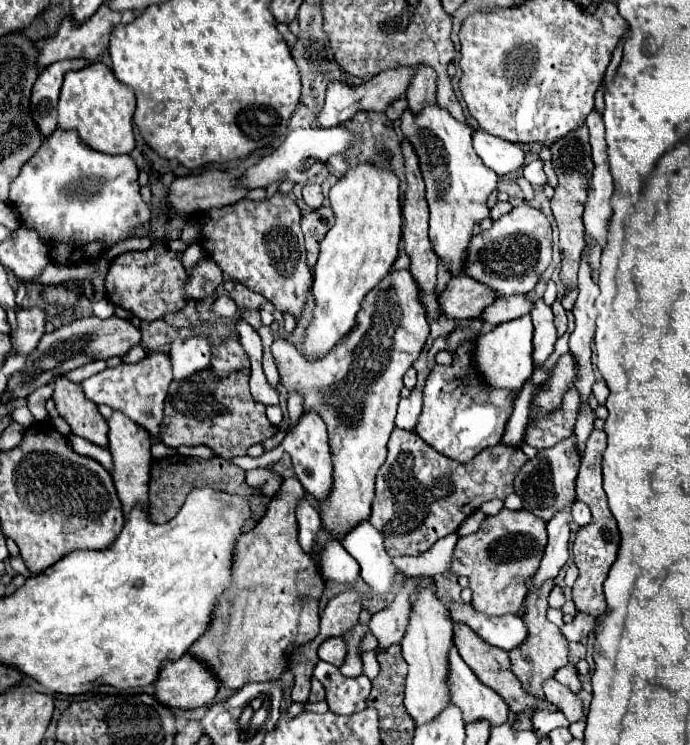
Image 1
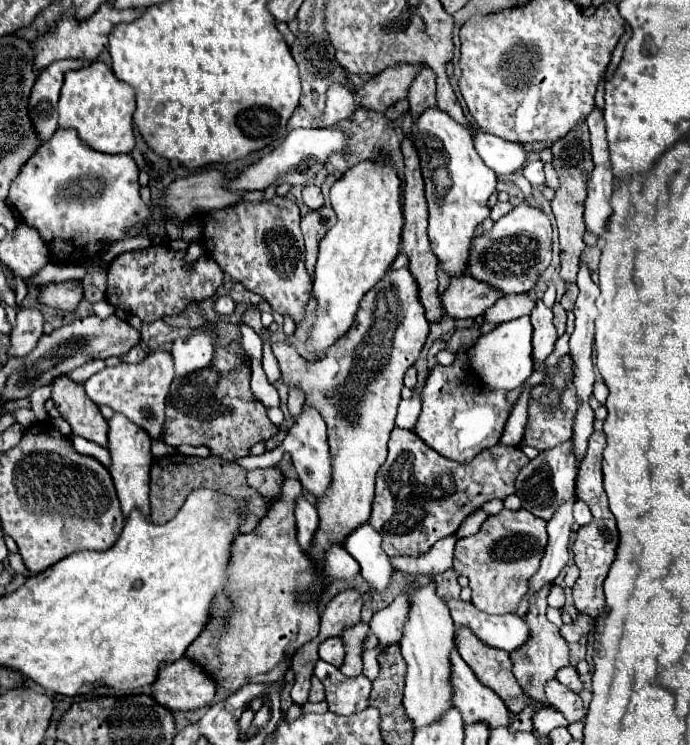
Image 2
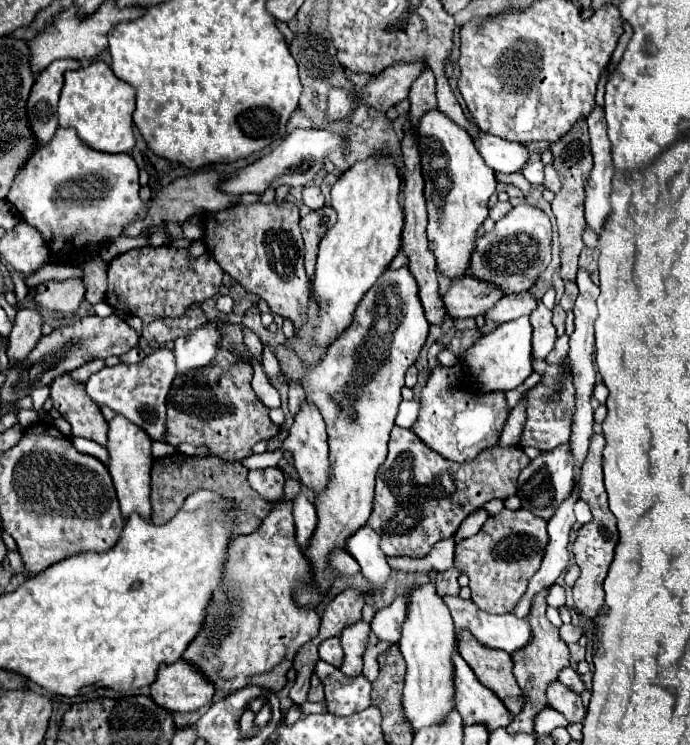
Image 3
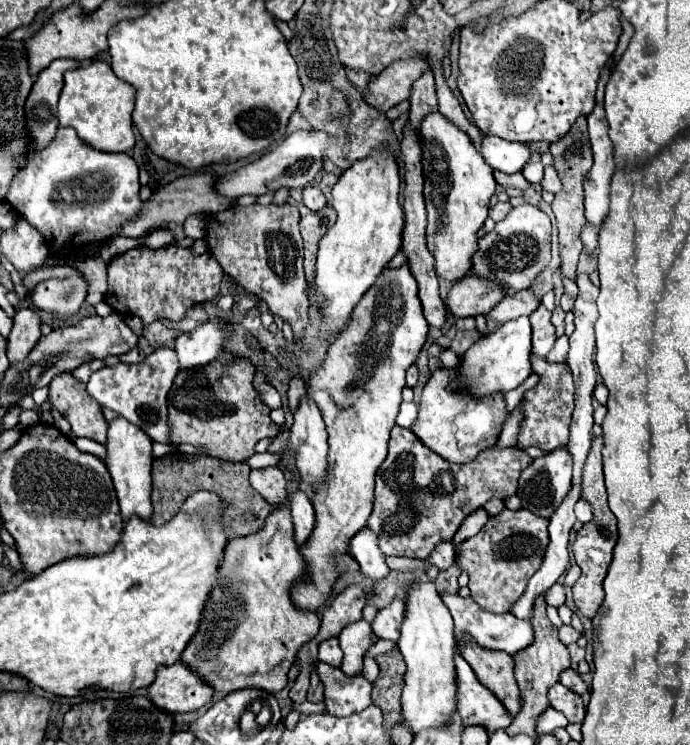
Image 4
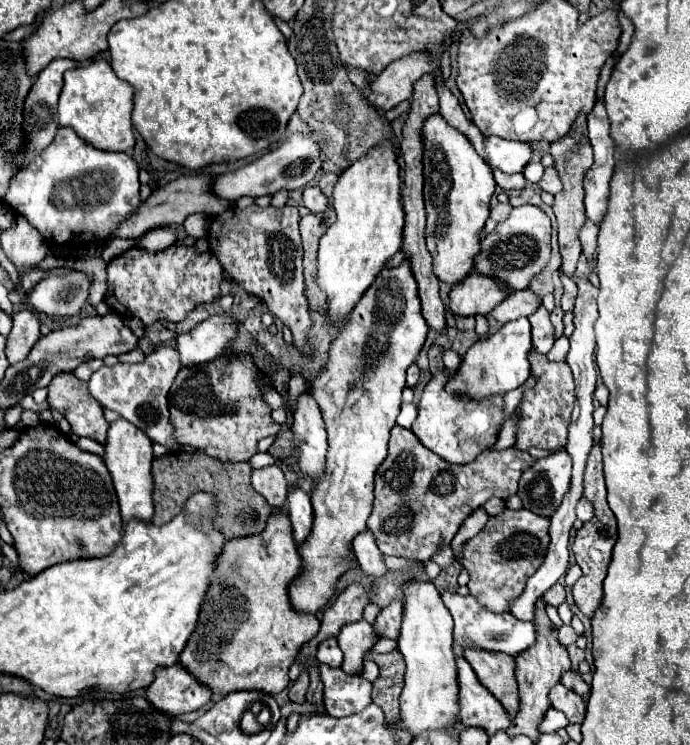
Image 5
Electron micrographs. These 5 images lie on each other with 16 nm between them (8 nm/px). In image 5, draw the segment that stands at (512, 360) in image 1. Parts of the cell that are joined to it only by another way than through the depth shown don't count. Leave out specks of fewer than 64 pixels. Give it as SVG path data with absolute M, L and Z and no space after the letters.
M518 318L514 322L506 322L498 332L490 334L484 340L478 340L468 352L462 356L460 370L456 376L446 384L450 394L466 394L474 400L492 396L492 394L506 394L508 390L518 388L530 376L528 352L532 350L530 342L530 322L528 318Z

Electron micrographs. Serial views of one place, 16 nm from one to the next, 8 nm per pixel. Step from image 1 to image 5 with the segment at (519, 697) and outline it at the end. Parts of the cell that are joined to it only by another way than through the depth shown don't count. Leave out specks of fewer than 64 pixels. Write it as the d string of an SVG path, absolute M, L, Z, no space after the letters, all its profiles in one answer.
M466 648L466 662L474 668L478 680L502 702L510 716L520 710L518 684L514 678L514 658L504 656L504 652L482 652L482 648Z

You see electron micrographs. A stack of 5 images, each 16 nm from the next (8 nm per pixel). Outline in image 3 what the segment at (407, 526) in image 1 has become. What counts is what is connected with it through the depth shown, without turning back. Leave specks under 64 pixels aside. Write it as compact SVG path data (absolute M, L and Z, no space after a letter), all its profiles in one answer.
M394 426L390 436L390 454L376 474L376 498L368 524L382 536L380 546L384 548L386 556L426 556L438 540L454 536L462 520L474 510L482 508L484 502L492 498L508 498L514 494L516 478L528 462L530 458L522 452L522 448L492 446L480 452L472 462L458 464L438 456L438 452L428 448L412 430Z

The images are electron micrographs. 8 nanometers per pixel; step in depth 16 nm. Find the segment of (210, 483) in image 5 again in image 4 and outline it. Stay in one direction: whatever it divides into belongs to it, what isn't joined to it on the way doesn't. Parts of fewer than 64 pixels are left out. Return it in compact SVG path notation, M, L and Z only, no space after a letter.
M172 454L166 458L158 458L152 464L152 522L154 524L166 524L176 516L180 506L184 504L186 496L192 492L204 488L210 492L216 492L218 496L224 496L230 506L228 514L236 520L236 528L232 528L232 536L246 536L252 532L258 532L270 514L272 506L250 486L248 482L250 468L242 462L222 462L212 456L186 456L186 454Z

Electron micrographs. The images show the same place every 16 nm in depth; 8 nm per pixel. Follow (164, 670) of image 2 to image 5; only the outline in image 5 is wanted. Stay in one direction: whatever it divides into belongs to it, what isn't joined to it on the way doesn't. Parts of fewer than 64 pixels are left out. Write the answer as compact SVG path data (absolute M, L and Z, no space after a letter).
M182 664L158 668L154 682L148 686L146 698L168 716L194 712L210 702L212 690L196 682L192 672Z

